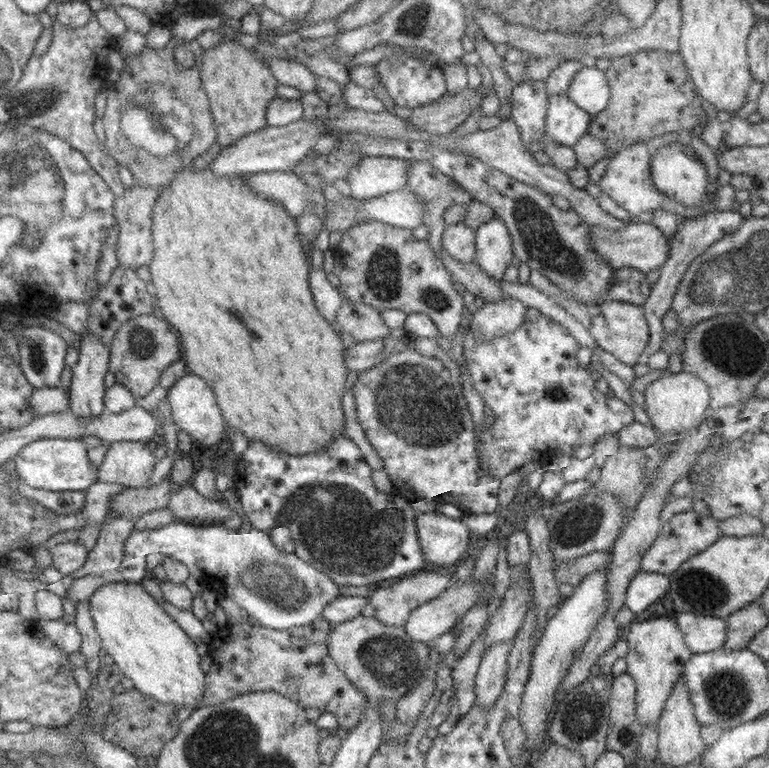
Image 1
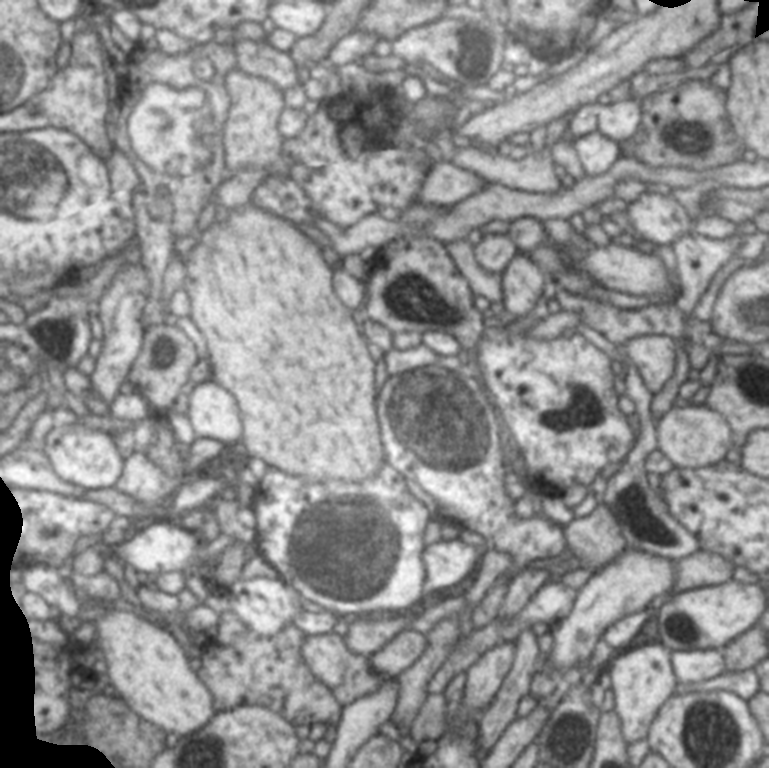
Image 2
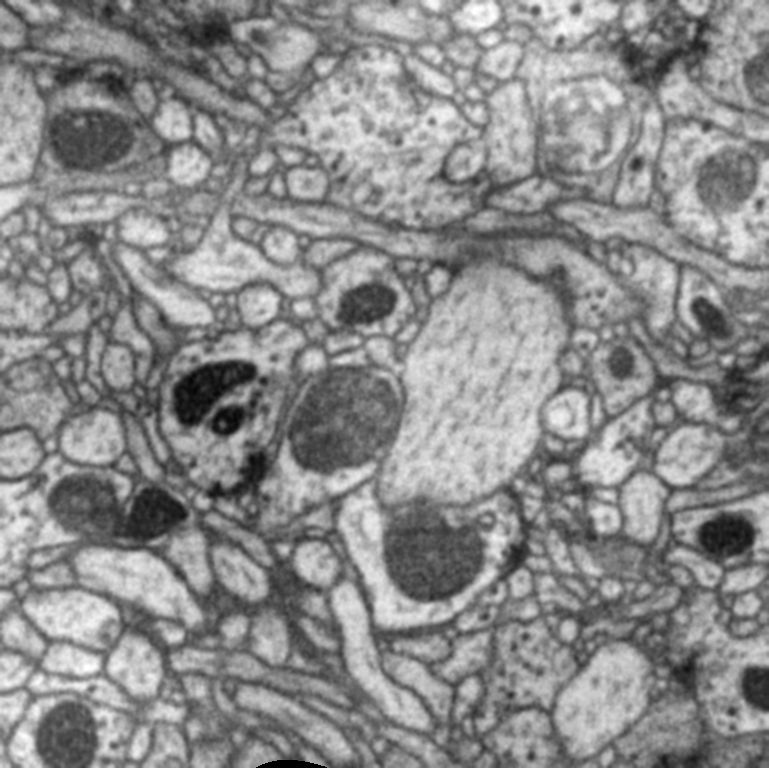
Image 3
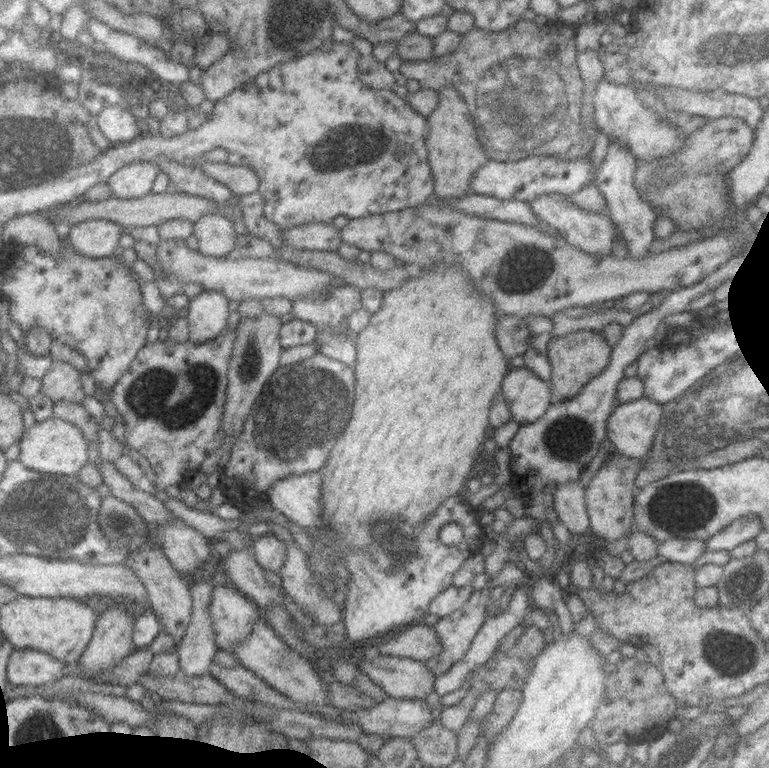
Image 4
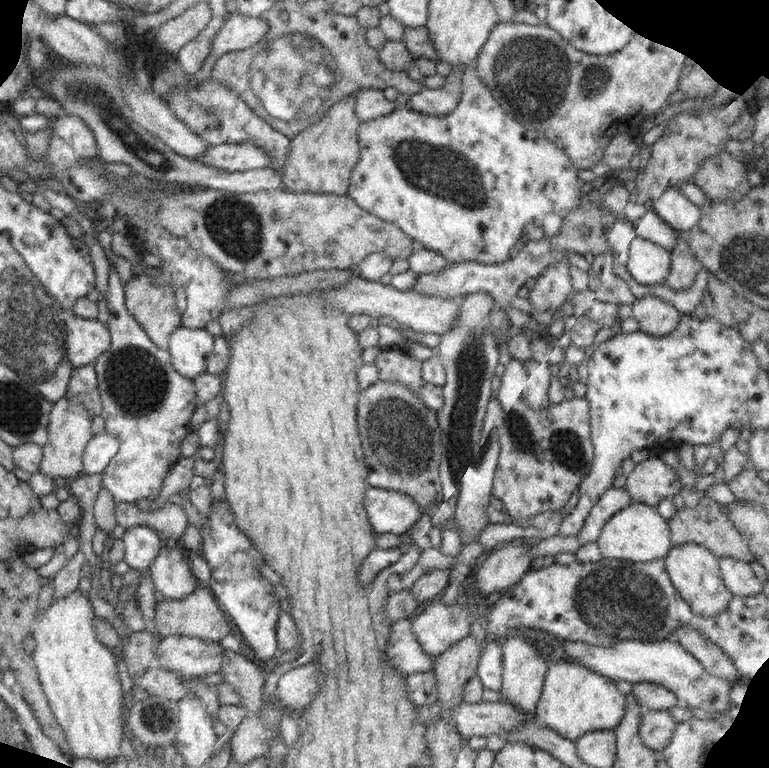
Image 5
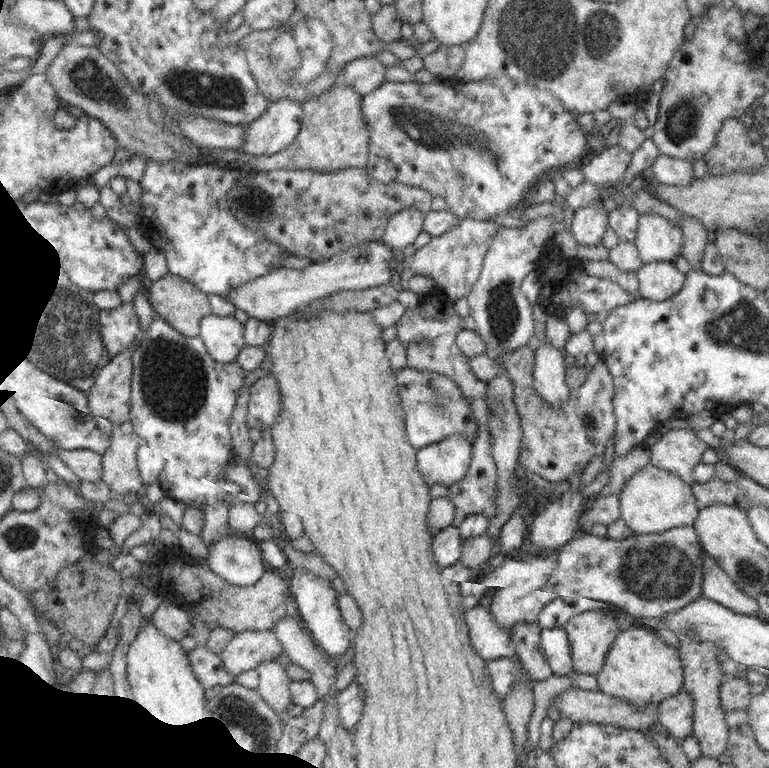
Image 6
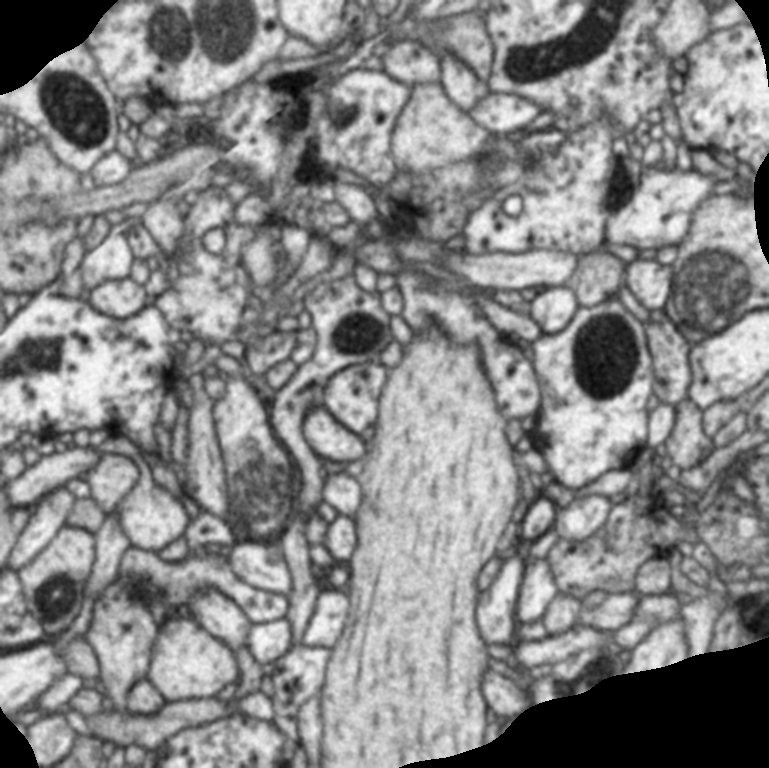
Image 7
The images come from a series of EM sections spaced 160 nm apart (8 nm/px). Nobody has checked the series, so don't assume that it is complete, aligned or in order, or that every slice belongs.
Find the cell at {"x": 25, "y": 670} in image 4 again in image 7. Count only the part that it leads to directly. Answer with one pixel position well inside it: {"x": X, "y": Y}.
{"x": 143, "y": 698}

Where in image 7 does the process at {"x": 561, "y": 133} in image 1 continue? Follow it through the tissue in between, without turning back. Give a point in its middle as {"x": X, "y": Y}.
{"x": 111, "y": 258}

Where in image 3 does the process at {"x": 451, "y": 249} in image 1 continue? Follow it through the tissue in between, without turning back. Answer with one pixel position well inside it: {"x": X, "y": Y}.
{"x": 280, "y": 245}

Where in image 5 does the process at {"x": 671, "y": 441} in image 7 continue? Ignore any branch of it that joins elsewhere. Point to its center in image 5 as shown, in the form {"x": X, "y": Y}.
{"x": 68, "y": 426}

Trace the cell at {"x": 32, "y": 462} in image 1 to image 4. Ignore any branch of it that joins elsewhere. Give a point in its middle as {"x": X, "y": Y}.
{"x": 633, "y": 427}

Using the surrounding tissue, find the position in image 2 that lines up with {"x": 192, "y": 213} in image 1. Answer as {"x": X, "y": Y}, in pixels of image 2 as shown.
{"x": 225, "y": 220}

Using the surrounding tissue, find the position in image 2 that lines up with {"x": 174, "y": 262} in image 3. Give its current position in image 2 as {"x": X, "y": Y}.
{"x": 604, "y": 259}

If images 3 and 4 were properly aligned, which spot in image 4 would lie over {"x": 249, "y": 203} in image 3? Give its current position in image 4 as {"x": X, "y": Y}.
{"x": 192, "y": 204}

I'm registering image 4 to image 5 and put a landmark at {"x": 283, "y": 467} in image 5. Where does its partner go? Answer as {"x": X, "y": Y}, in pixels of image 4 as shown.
{"x": 401, "y": 476}

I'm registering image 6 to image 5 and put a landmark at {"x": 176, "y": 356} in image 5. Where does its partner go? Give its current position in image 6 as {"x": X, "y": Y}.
{"x": 209, "y": 342}

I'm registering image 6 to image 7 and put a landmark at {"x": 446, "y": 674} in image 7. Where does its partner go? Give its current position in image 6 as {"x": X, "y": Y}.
{"x": 383, "y": 698}

